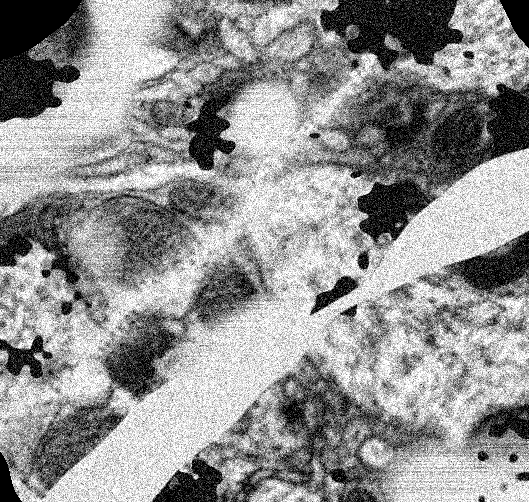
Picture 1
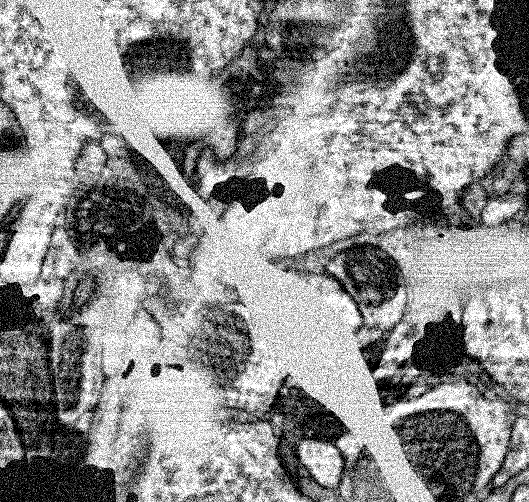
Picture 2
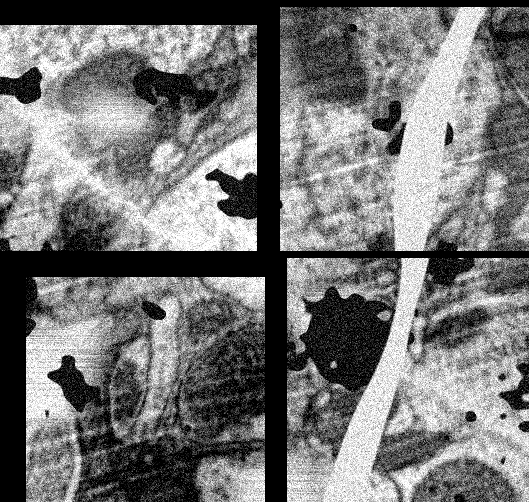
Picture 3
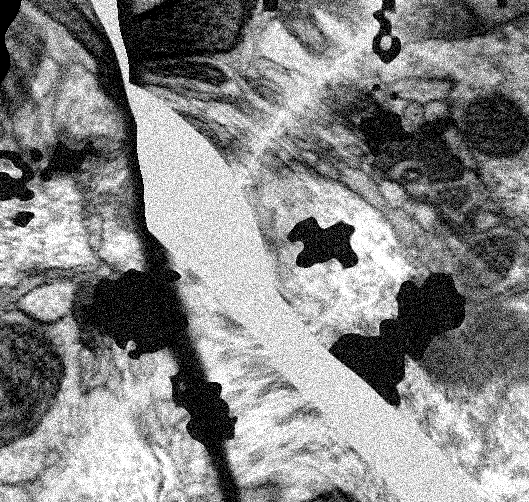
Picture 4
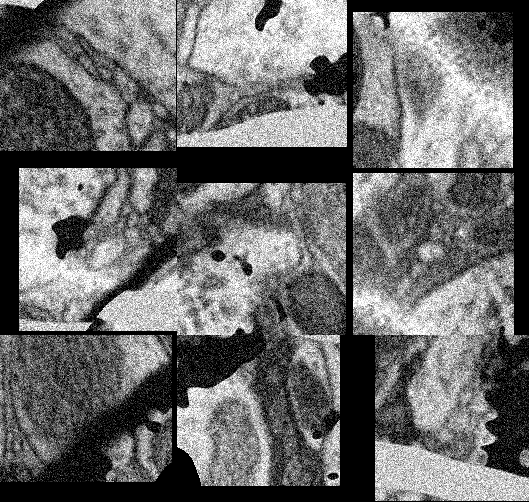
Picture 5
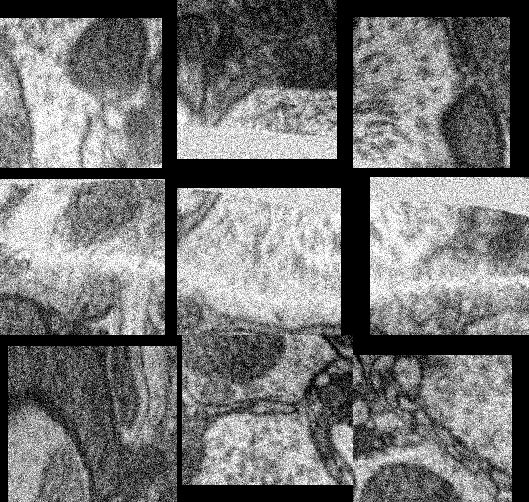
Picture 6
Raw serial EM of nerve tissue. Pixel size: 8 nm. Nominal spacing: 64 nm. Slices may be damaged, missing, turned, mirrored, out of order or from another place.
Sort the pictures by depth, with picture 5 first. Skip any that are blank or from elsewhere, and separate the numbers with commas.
5, 3, 6, 2, 4, 1

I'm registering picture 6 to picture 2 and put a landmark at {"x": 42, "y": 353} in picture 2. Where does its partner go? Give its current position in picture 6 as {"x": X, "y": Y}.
{"x": 93, "y": 361}

